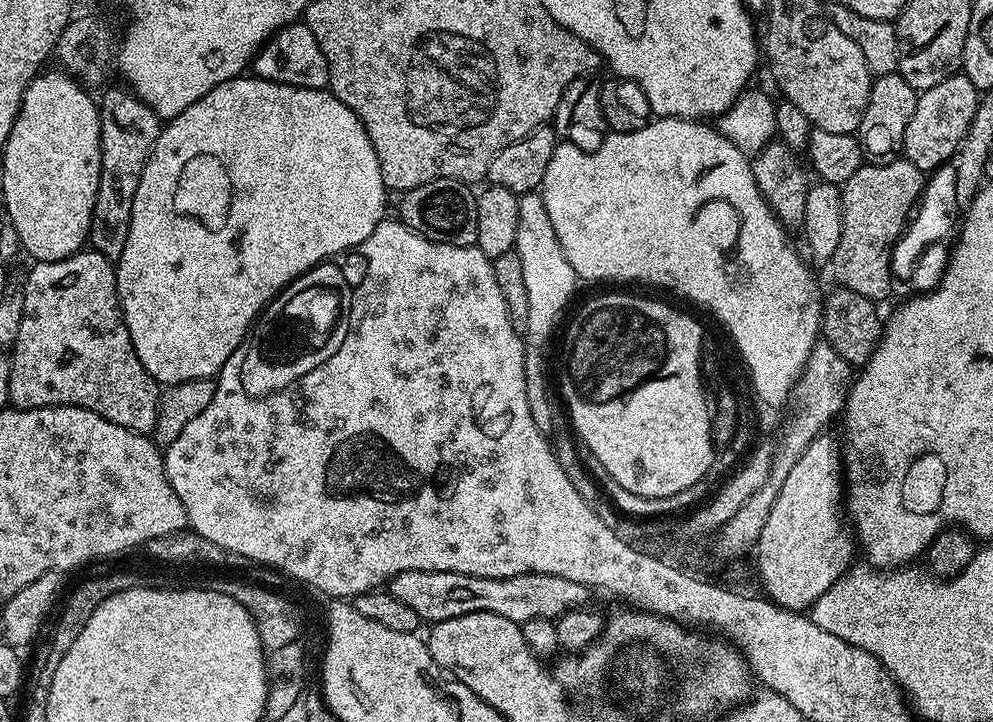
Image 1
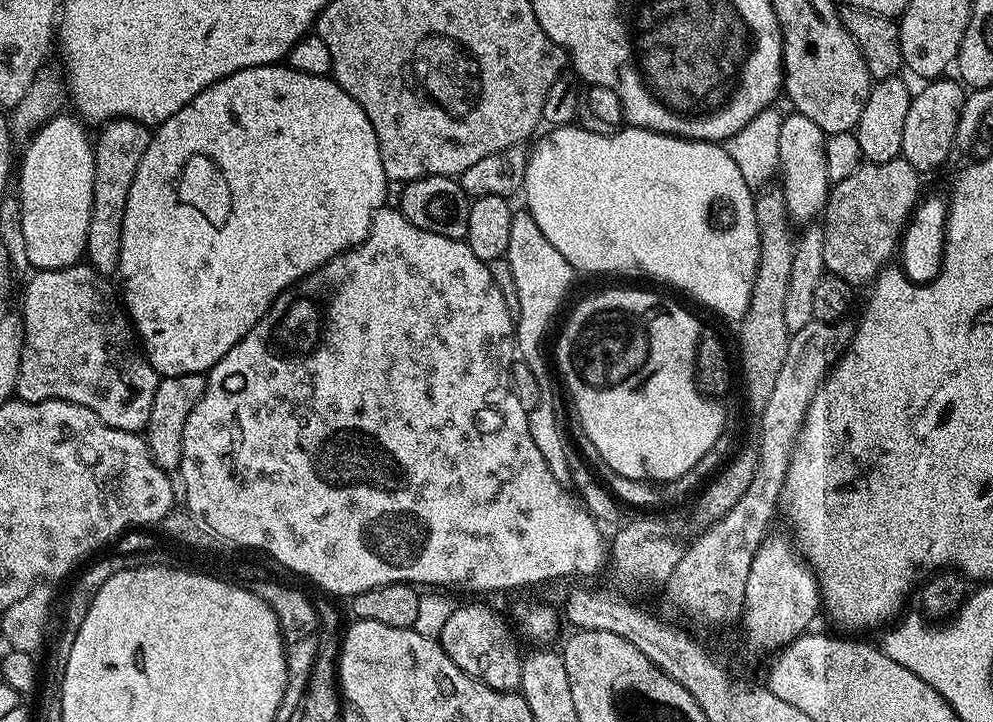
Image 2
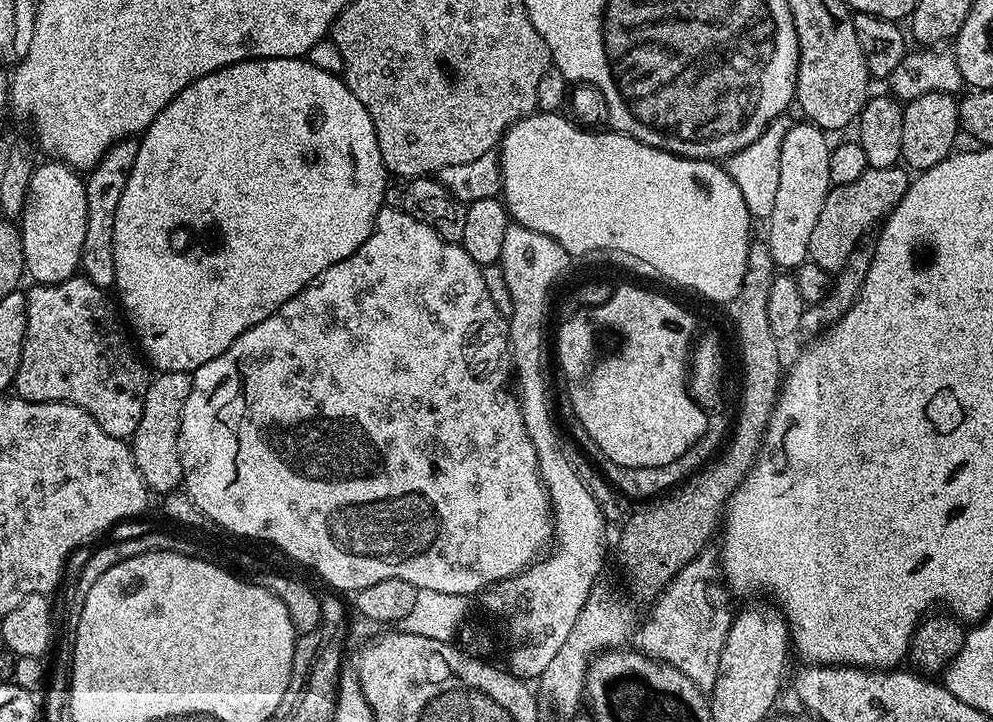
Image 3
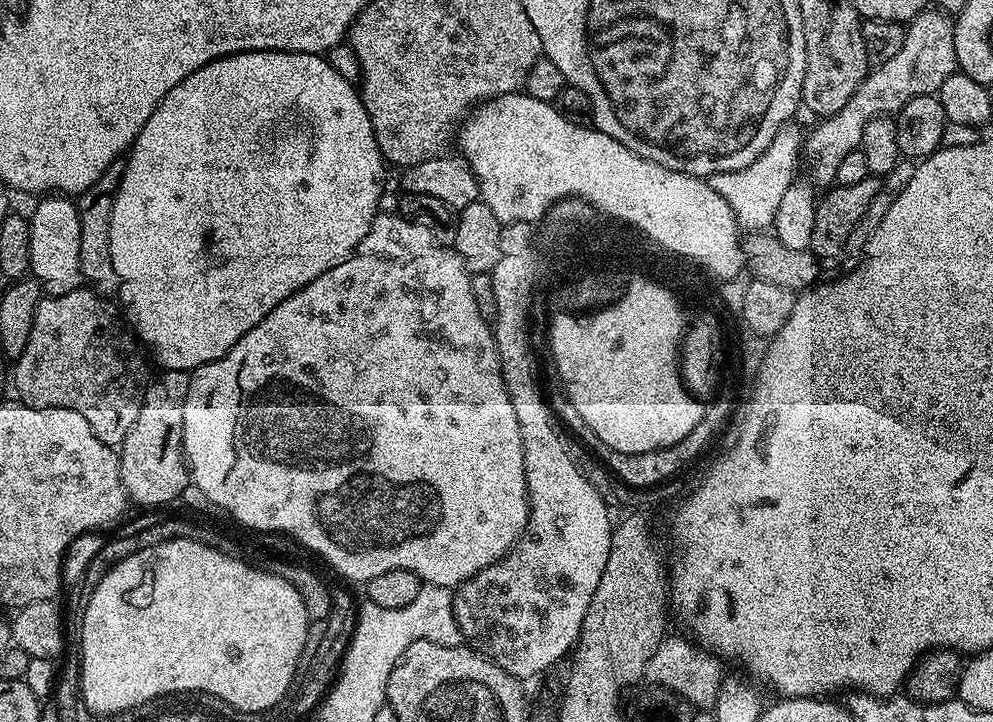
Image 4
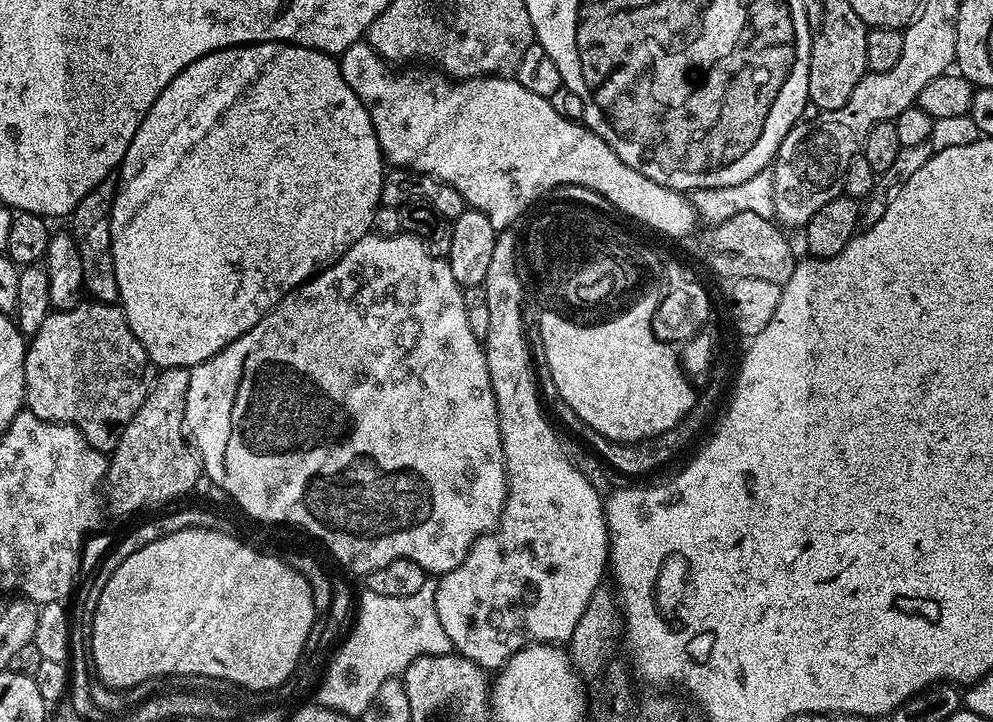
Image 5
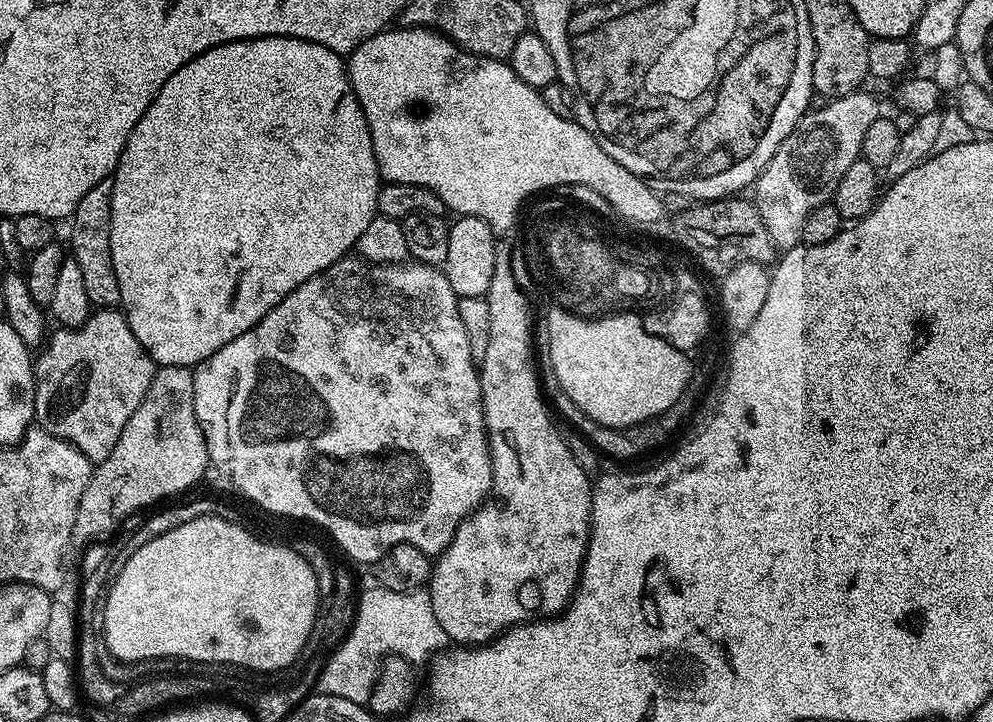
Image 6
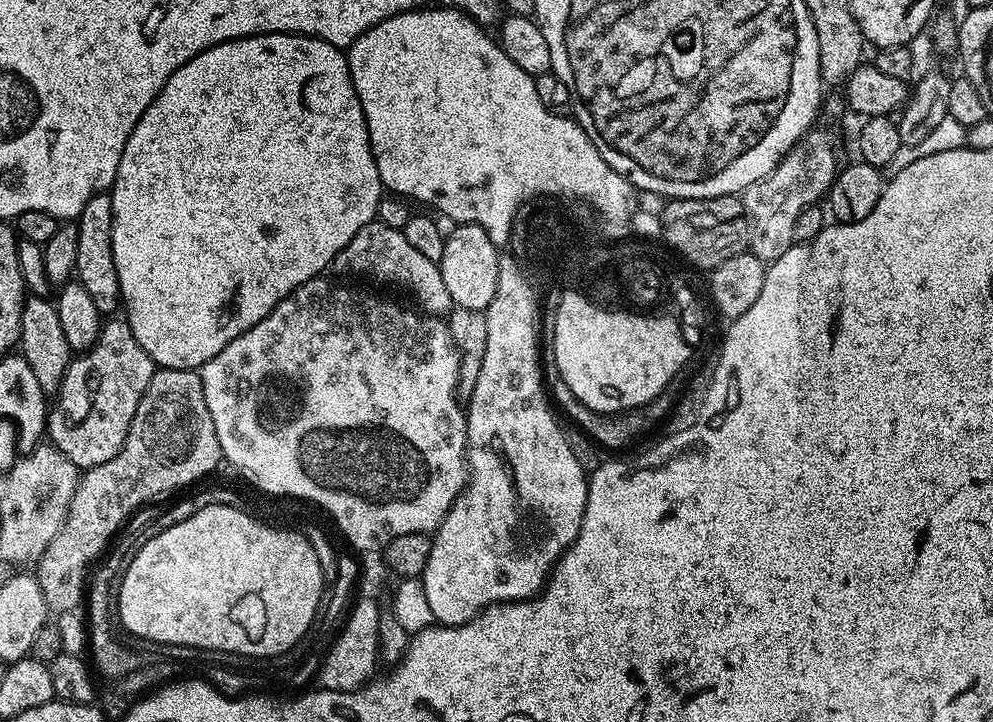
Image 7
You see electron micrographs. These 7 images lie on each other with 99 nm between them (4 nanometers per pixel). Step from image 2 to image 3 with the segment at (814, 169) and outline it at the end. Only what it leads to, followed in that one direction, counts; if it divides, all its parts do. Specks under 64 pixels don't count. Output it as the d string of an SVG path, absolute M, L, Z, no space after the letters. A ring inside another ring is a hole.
M801 120L783 136L781 157L779 158L779 176L777 197L766 224L768 236L766 243L771 250L771 258L777 267L794 270L807 261L811 231L818 222L822 205L832 187L829 178L831 143L827 133L815 124Z

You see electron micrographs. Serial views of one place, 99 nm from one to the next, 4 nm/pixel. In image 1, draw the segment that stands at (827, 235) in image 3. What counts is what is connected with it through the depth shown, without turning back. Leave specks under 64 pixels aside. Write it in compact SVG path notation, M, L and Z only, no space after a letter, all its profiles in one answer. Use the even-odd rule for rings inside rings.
M898 159L889 164L865 163L863 168L854 174L842 185L840 197L842 198L842 238L838 238L838 250L834 250L830 267L836 275L835 283L842 288L854 290L854 294L862 294L866 298L880 302L892 288L894 277L892 275L891 258L892 250L904 233L904 229L920 199L924 189L925 173L918 170L906 159Z

